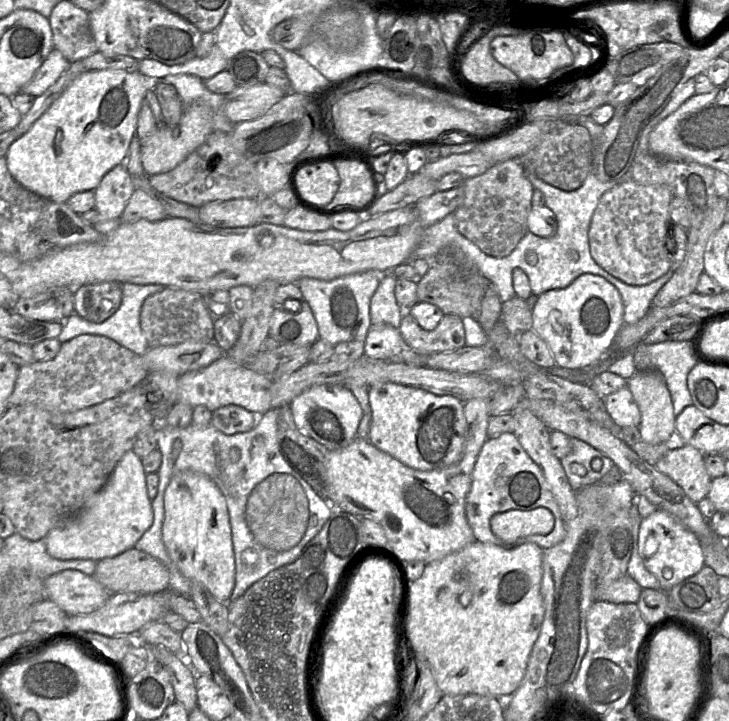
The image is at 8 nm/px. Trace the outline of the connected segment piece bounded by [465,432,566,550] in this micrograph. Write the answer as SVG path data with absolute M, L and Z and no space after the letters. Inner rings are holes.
M511 432L488 437L481 447L472 472L471 488L465 499L465 515L474 538L482 543L515 547L532 542L545 550L560 543L566 535L566 524L562 520L557 501L541 468L530 458ZM498 477L506 478L506 483L502 487L495 486L495 480ZM539 507L547 508L554 517L554 527L550 533L531 535L514 544L505 544L492 533L490 520L495 514L509 510L527 511Z

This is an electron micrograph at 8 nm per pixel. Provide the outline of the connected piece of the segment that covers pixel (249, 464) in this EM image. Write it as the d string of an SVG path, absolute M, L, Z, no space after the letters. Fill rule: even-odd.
M271 409L259 416L256 425L250 431L231 435L224 434L212 424L197 426L191 423L185 428L175 428L158 423L156 432L157 448L162 454L162 462L158 470L158 492L152 500L154 520L151 527L137 541L134 548L152 555L166 566L170 577L169 589L175 593L191 598L191 581L179 571L171 560L162 538L164 494L171 478L177 473L193 471L204 474L214 481L225 497L235 555L235 586L228 602L241 597L250 586L270 572L294 562L303 548L320 532L329 519L332 503L325 501L312 489L289 464L280 450L277 437L278 413L277 409ZM232 448L237 448L240 451L237 461L232 461L230 457Z

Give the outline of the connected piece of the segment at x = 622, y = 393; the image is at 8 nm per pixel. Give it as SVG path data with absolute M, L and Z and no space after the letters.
M628 387L607 395L604 397L604 403L617 427L639 427L641 413Z

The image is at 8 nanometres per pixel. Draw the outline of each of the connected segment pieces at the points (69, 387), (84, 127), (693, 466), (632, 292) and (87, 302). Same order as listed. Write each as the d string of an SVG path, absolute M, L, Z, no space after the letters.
M80 335L62 343L52 360L20 366L8 407L35 404L47 410L74 412L143 384L148 375L142 357L114 340L99 335Z
M93 70L80 74L32 127L9 146L5 155L8 171L23 187L56 203L66 203L78 192L94 191L108 171L125 163L140 106L146 92L153 90L157 82L159 79L148 79L139 71Z
M682 444L670 449L654 466L680 486L686 496L697 504L707 497L712 481L704 460L702 452Z
M669 270L660 278L645 285L629 285L618 278L613 279L607 275L607 281L615 286L621 295L625 324L636 323L648 312L652 306L652 300L671 279L674 271Z
M101 282L74 288L74 314L90 322L104 322L118 310L123 284Z

